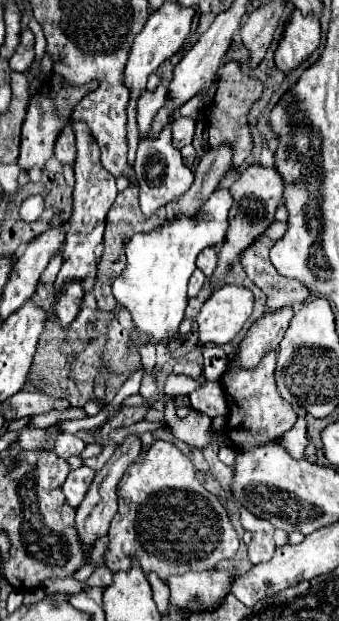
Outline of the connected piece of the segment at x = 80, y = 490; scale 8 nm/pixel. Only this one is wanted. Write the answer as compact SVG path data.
M83 465L79 469L73 469L69 473L67 481L63 483L63 493L65 493L67 503L71 507L79 507L79 503L87 495L87 489L89 489L93 477L95 477L95 471L91 467L87 467L87 465Z

